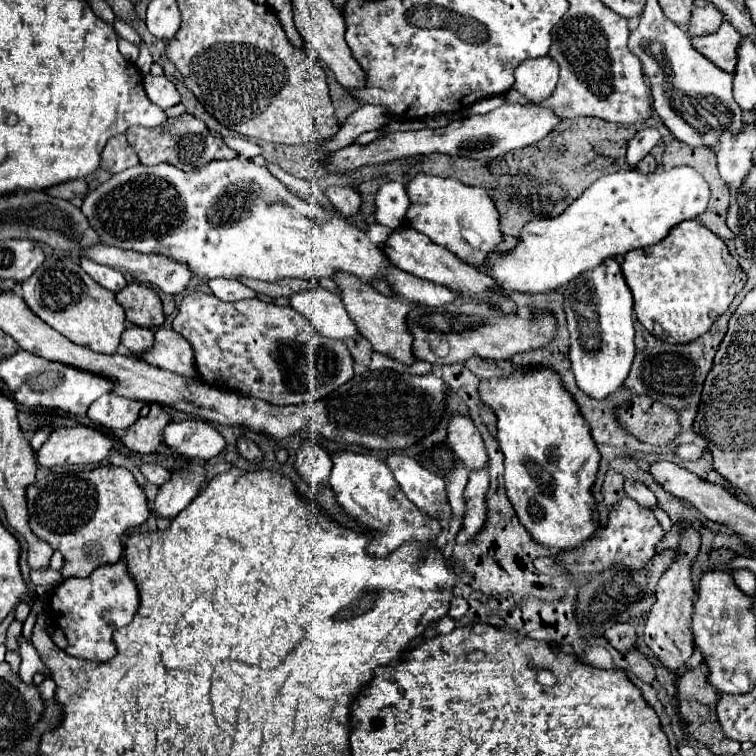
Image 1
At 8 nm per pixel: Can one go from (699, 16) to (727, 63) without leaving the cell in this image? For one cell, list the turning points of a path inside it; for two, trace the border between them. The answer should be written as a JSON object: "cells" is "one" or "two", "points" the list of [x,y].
{"cells":"two","points":[[690,37],[714,34],[723,25],[723,22],[726,21]]}

